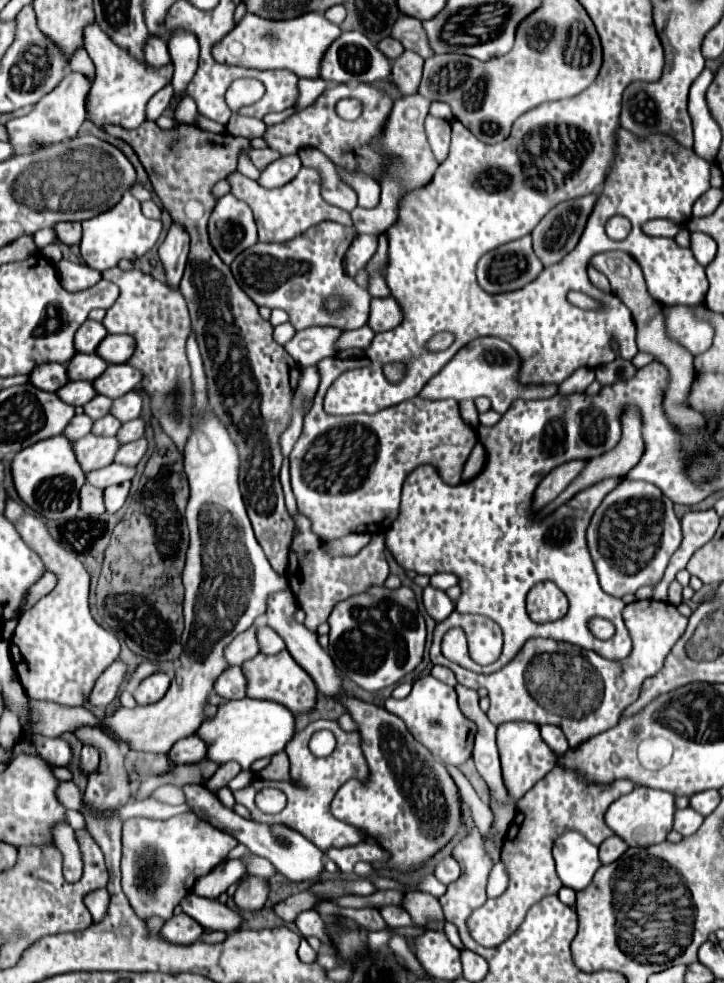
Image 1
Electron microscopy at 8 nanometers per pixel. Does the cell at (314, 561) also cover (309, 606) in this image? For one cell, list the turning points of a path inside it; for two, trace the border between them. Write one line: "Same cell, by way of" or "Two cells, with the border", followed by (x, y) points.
Same cell, by way of (308, 582)

